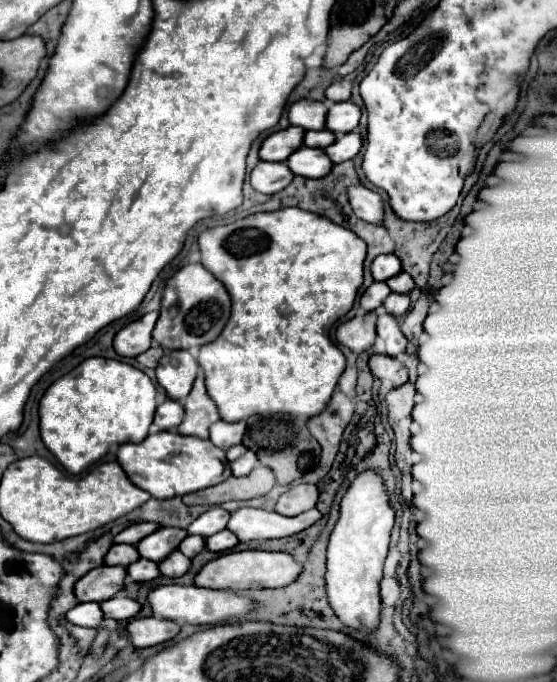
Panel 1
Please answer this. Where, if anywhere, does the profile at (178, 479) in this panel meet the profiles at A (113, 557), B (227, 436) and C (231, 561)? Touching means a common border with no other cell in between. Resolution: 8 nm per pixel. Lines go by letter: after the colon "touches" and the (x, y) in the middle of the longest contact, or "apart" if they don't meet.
A: apart
B: touches (216, 445)
C: apart

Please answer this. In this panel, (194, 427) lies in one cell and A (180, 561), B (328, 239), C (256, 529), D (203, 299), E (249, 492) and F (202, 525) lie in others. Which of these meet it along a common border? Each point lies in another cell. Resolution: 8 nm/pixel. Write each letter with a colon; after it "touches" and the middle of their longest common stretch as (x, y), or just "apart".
A: apart
B: touches (209, 395)
C: apart
D: apart
E: apart
F: apart

